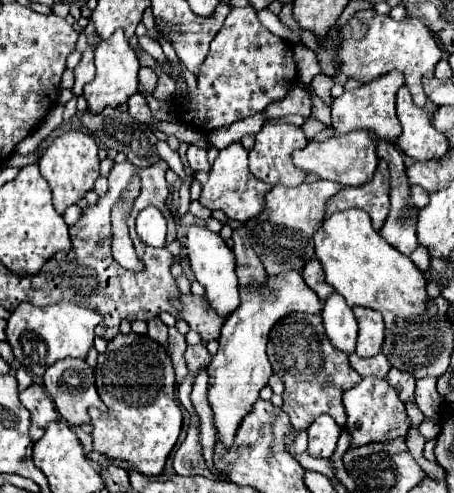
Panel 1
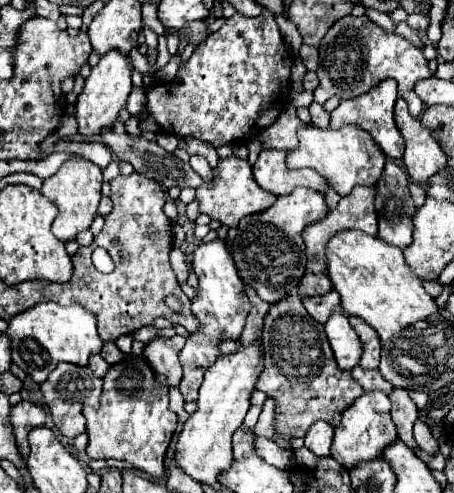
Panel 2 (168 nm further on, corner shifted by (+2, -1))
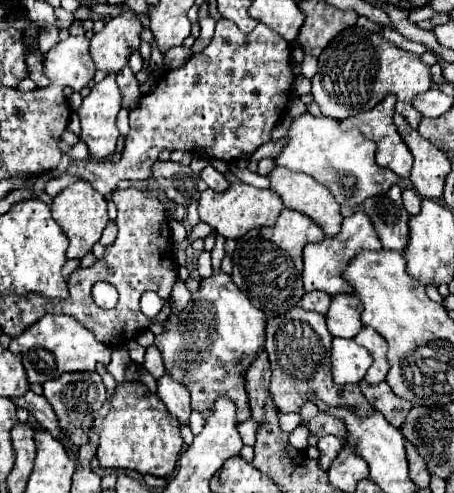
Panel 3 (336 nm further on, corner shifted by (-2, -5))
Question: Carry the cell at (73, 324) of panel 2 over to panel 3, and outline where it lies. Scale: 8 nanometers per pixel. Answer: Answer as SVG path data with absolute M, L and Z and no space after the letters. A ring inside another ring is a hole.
M44 314L36 324L26 328L20 336L14 336L10 350L22 356L22 364L28 374L28 382L44 384L52 378L58 378L62 372L84 372L94 370L96 364L110 362L110 348L94 338L94 334L84 328L70 314Z

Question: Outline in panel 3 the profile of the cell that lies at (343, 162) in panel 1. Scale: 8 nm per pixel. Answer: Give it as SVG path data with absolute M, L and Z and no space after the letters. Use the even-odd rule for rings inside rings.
M302 114L298 116L290 130L288 130L288 144L284 146L282 154L276 158L278 166L286 166L294 172L304 172L328 186L340 206L356 206L362 204L366 198L376 196L388 186L398 184L400 178L388 170L376 164L374 160L374 150L376 144L368 138L362 138L364 134L358 128L350 130L340 130L340 121L326 118L326 116L312 116L312 114ZM344 178L352 178L350 186L344 186Z

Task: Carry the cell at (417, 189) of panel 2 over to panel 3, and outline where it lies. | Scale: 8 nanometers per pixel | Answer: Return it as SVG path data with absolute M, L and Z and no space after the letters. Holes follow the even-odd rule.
M404 188L402 192L402 202L404 202L404 208L410 212L410 214L418 214L420 212L420 202L422 198L418 196L418 192L414 188Z

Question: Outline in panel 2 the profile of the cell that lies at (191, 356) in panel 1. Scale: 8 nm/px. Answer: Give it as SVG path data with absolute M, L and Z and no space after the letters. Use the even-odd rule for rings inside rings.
M222 240L200 244L194 252L192 266L194 266L194 274L198 276L198 288L196 288L196 296L192 298L190 310L196 316L196 320L200 322L200 326L194 334L190 334L188 342L180 350L180 362L184 368L180 392L186 402L196 402L198 388L202 384L206 368L212 366L212 362L220 356L220 348L218 348L220 342L238 340L244 330L246 316L250 312L250 300L244 292L244 284L242 284L240 276L236 274L234 260Z

